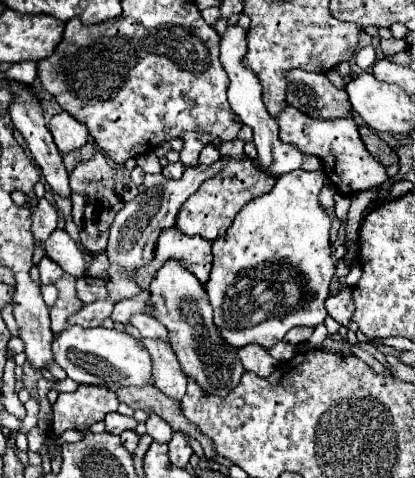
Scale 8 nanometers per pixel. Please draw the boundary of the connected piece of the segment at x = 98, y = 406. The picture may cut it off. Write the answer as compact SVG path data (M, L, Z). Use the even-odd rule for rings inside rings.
M78 386L76 392L60 394L54 408L52 430L46 434L48 458L54 460L60 448L60 436L66 430L86 430L106 414L116 412L118 398L106 386Z

